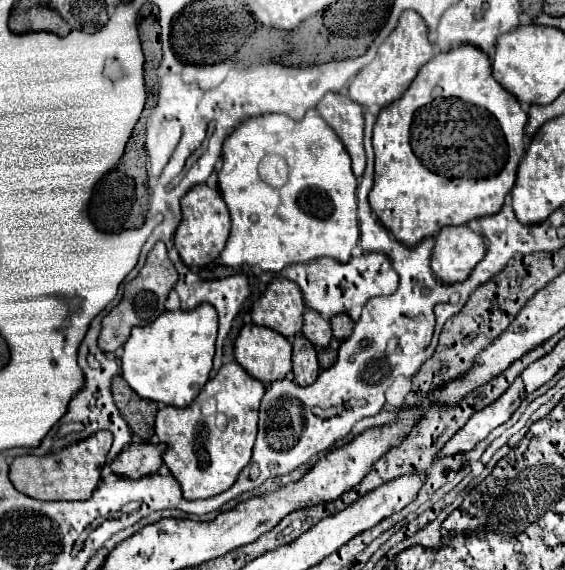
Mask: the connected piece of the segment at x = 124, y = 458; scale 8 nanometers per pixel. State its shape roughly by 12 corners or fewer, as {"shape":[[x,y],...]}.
{"shape":[[131,444],[111,462],[115,474],[157,474],[165,444]]}

